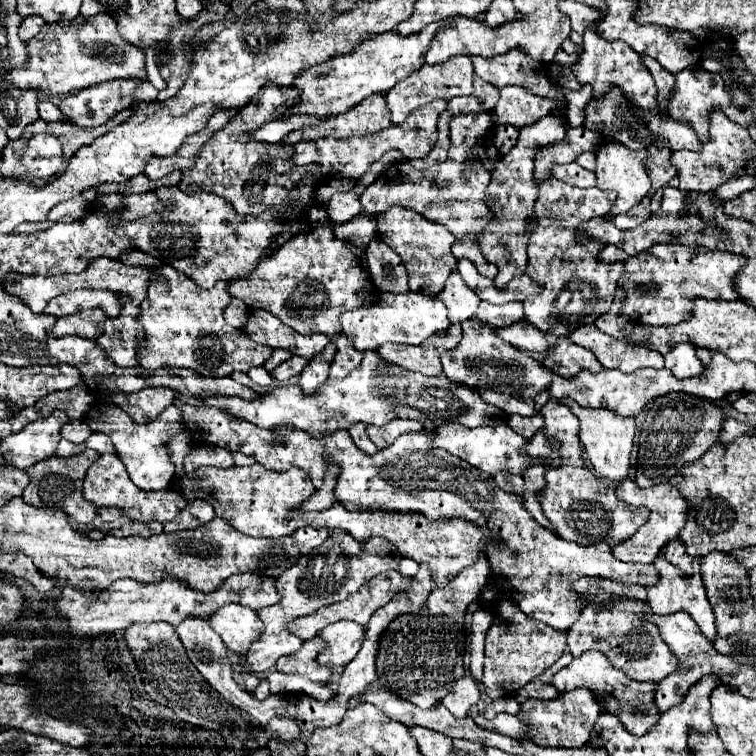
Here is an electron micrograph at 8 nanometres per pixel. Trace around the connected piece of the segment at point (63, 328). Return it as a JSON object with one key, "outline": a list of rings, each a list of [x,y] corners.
{"outline":[[[88,309],[82,313],[74,313],[70,317],[58,317],[56,325],[52,327],[54,337],[66,337],[66,335],[78,335],[90,341],[96,341],[98,335],[104,331],[104,313],[100,309]]]}

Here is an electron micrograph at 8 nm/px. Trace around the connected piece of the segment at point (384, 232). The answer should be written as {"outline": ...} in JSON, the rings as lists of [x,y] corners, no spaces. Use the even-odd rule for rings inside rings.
{"outline":[[[394,207],[394,209],[388,209],[386,213],[380,213],[376,217],[376,221],[378,221],[380,239],[388,247],[392,247],[402,257],[402,261],[406,263],[406,269],[408,269],[408,275],[410,275],[410,289],[414,293],[426,293],[426,295],[438,293],[444,287],[444,281],[446,281],[448,273],[452,269],[456,269],[458,261],[452,255],[452,251],[434,251],[432,247],[428,247],[428,237],[422,235],[422,229],[420,229],[422,227],[420,221],[424,221],[424,217],[414,213],[412,209]],[[398,215],[400,215],[400,221],[398,221]],[[412,227],[414,227],[414,233],[412,233]]]}

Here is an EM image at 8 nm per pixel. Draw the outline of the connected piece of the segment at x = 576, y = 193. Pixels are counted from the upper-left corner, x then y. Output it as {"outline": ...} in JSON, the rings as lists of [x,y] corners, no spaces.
{"outline":[[[554,177],[544,181],[538,189],[540,189],[540,195],[538,195],[538,201],[534,205],[534,211],[536,211],[536,219],[542,227],[550,227],[550,225],[562,227],[562,229],[578,227],[582,221],[588,221],[592,217],[604,217],[616,201],[614,191],[602,191],[598,187],[580,189],[580,187],[566,185]]]}

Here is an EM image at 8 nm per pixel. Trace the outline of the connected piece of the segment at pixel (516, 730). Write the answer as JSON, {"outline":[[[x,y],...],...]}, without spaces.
{"outline":[[[478,713],[478,717],[474,721],[484,729],[496,731],[514,739],[520,739],[520,741],[526,741],[526,725],[522,725],[522,721],[518,721],[516,715],[502,713],[502,715],[488,720],[482,713]]]}

